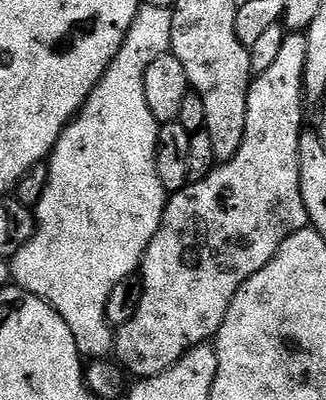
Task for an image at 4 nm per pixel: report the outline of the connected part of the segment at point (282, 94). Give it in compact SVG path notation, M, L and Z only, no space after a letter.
M301 32L286 33L282 48L276 54L276 59L272 62L271 68L267 68L267 72L256 75L249 84L247 120L243 128L243 144L239 144L239 152L235 152L235 156L231 160L220 163L206 178L198 182L189 183L182 190L176 191L166 201L163 220L147 248L144 260L141 262L139 271L139 285L141 287L139 308L135 308L135 316L131 316L131 320L127 320L125 326L116 327L115 330L112 357L115 359L116 365L126 375L134 374L132 377L137 380L159 376L159 372L167 372L167 368L174 366L187 352L191 352L195 347L204 346L210 340L216 339L219 328L227 316L227 308L231 308L231 300L235 296L235 292L239 292L239 288L244 282L251 280L251 276L255 276L255 272L259 272L259 268L263 268L273 259L275 252L279 252L283 240L290 238L295 231L306 229L309 226L309 217L303 208L301 185L299 184L299 140L303 133L303 127L301 127L301 102L303 103L301 77L303 76L303 64L306 60L307 40L305 39L305 34Z

